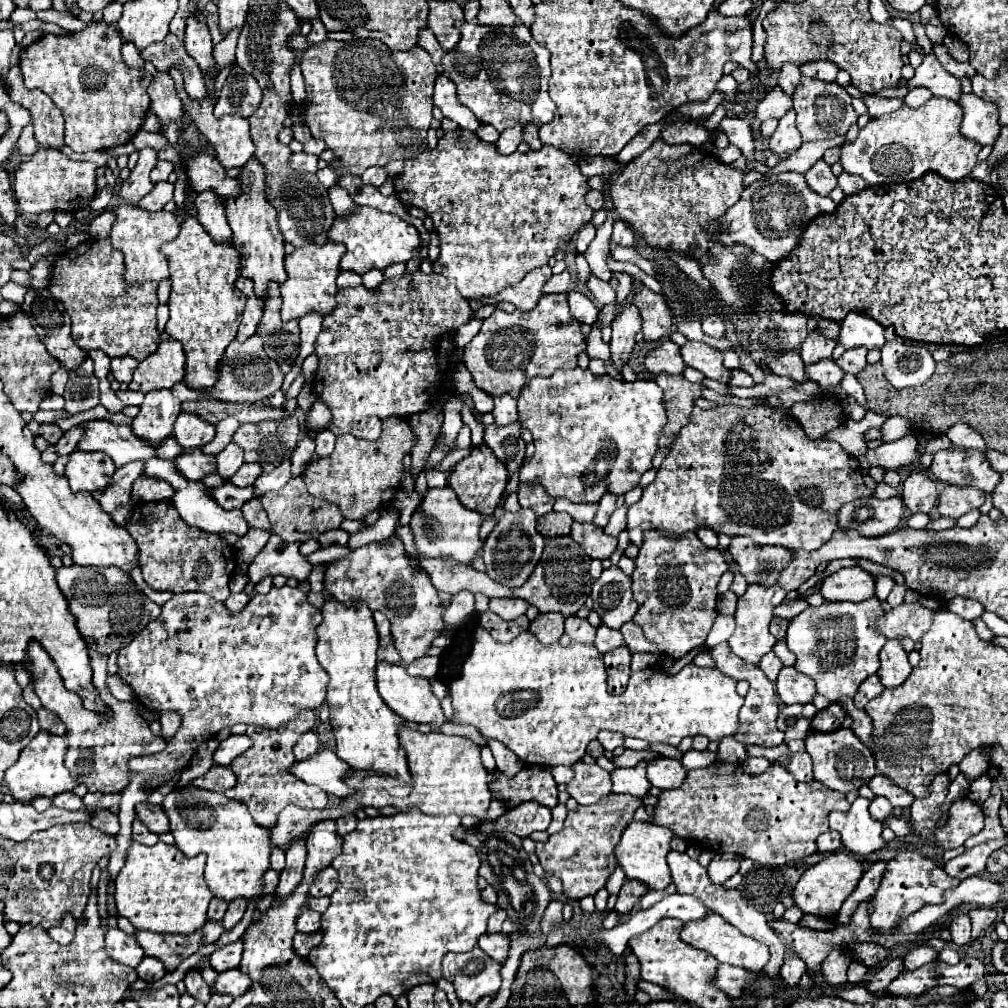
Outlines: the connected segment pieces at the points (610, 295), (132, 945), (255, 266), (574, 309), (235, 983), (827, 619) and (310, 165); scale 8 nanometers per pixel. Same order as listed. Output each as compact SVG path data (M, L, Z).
M591 275L591 279L589 279L589 291L593 293L593 297L595 297L595 301L599 303L599 305L615 305L617 309L615 309L615 315L619 315L621 311L623 311L623 305L621 303L617 303L617 295L615 295L615 291L611 289L611 285L609 283L605 283L605 281L601 281L601 279L597 279L595 275Z
M121 929L107 931L105 949L117 963L123 963L129 967L137 967L137 963L141 963L141 957L145 957L145 951L141 951L141 945L133 937L125 935Z
M251 159L245 167L241 167L241 175L237 177L243 187L243 195L225 201L227 221L233 229L233 247L237 247L241 255L239 273L255 283L255 295L265 299L267 287L271 281L283 283L287 279L285 273L285 251L283 251L283 235L277 227L277 209L265 197L265 171L257 159Z
M567 293L569 297L569 307L571 307L571 313L573 317L579 321L579 323L587 323L587 325L593 325L597 321L597 307L593 305L593 301L589 301L589 297L585 297L583 293Z
M229 969L225 973L219 973L215 987L211 989L211 993L219 993L219 995L231 995L231 997L239 997L249 989L249 977L241 975L239 969Z
M871 597L861 603L825 603L821 607L807 607L791 619L787 629L787 645L797 655L797 669L817 683L817 693L837 701L841 695L853 697L859 685L877 673L879 651L887 641L881 633L873 631L875 621L883 615L881 601Z
M293 153L291 159L289 159L289 165L295 169L295 171L309 171L309 173L317 173L317 161L319 157L317 155L307 155L307 153Z

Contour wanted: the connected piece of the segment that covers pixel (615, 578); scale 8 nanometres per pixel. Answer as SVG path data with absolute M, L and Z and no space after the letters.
M609 567L601 573L601 577L593 583L591 599L593 599L593 611L601 617L601 623L611 629L621 629L621 625L631 621L637 611L637 601L631 593L631 579L619 567Z

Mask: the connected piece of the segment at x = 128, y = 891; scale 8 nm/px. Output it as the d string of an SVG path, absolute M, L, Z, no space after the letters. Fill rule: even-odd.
M159 841L153 847L133 843L127 853L127 861L123 869L119 871L115 879L115 903L121 917L127 917L135 929L141 931L155 931L155 933L183 933L189 935L193 931L199 931L207 923L207 907L213 899L213 893L209 891L205 877L205 855L197 855L193 859L185 857L175 845L167 845Z

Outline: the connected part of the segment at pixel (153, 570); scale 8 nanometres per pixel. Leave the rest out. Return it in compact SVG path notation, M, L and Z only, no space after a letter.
M169 499L157 503L143 503L133 507L127 531L139 545L139 563L143 579L157 591L203 591L215 601L229 597L229 579L235 569L233 547L215 533L205 533L197 527L189 527L175 511Z

